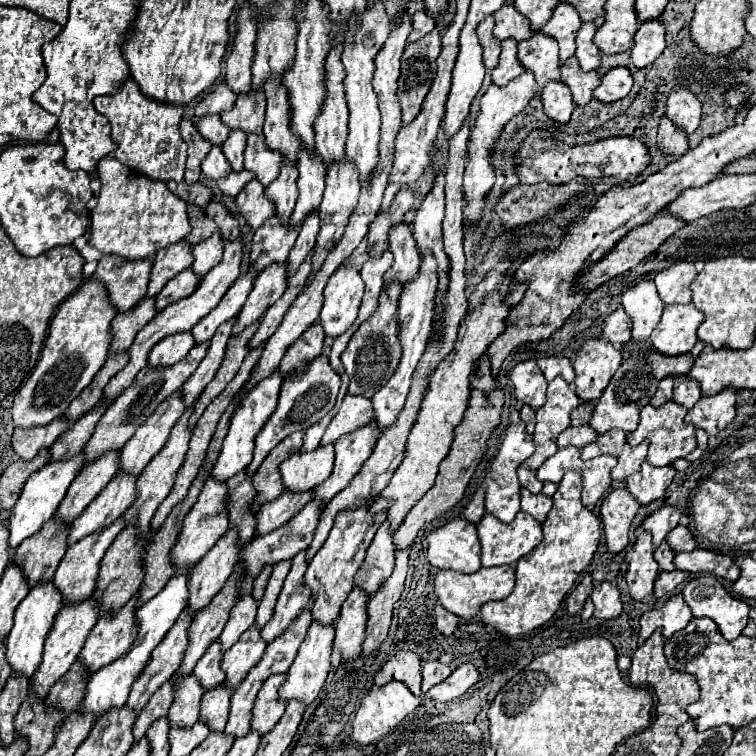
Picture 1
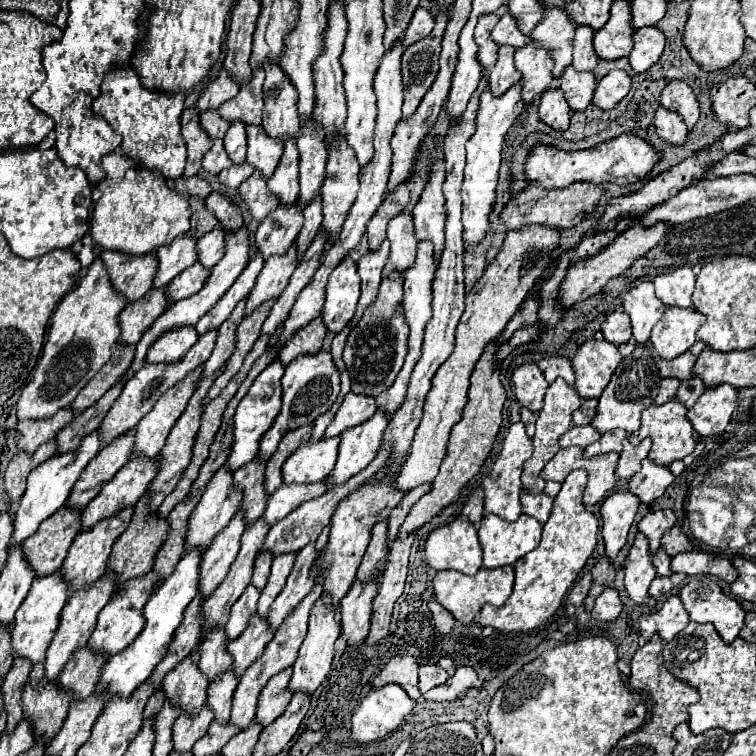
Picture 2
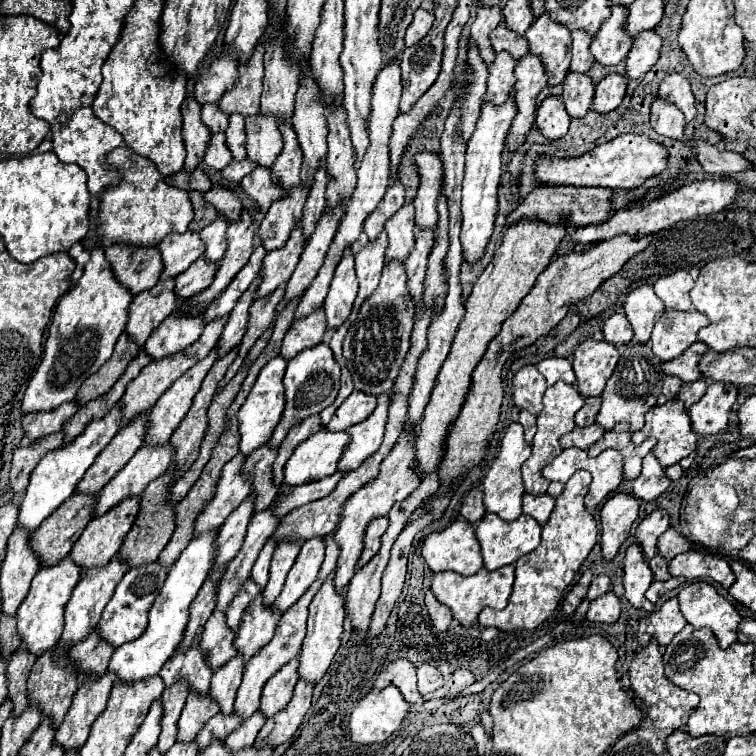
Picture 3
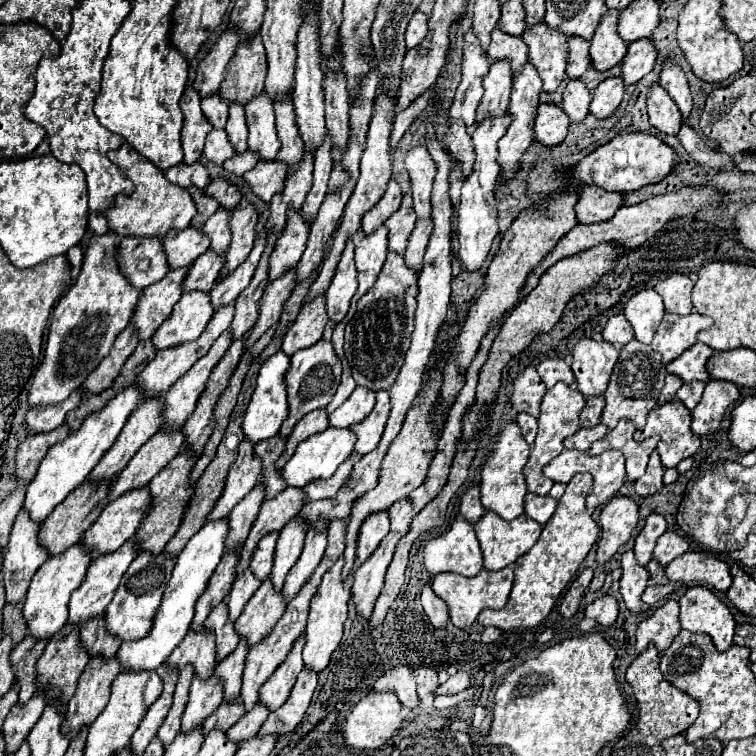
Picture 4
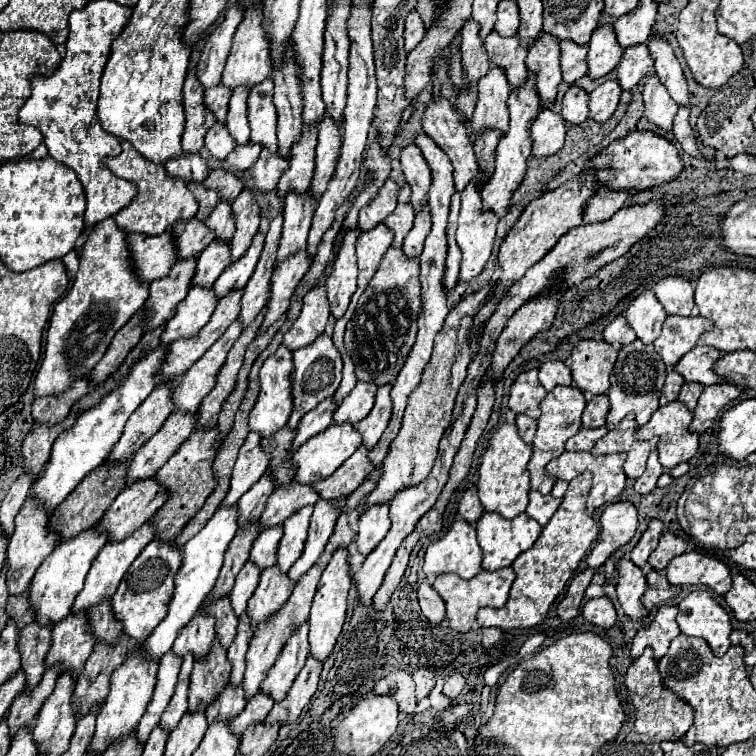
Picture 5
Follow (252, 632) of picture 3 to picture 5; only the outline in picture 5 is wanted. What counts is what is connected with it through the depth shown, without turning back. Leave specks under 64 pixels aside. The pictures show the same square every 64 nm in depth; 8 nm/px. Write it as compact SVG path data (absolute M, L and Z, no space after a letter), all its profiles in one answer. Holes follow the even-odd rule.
M276 564L272 568L262 570L258 588L248 600L246 614L252 618L252 626L272 616L276 610L284 606L292 592L292 580L288 580L286 572L276 572Z

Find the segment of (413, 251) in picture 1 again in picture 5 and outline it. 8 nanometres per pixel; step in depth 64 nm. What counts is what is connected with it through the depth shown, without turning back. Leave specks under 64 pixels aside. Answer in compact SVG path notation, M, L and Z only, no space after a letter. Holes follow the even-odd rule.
M404 184L400 188L398 206L392 212L392 216L388 216L384 220L384 224L394 232L394 246L402 248L402 240L404 240L404 236L408 234L408 230L414 224L414 208L410 204L410 188L408 188L408 184Z

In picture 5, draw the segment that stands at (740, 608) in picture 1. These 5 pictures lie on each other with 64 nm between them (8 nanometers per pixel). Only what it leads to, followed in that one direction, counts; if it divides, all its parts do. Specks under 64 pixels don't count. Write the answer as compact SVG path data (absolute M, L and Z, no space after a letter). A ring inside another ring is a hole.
M696 590L680 602L676 622L682 634L704 638L716 656L730 648L730 616L706 590Z

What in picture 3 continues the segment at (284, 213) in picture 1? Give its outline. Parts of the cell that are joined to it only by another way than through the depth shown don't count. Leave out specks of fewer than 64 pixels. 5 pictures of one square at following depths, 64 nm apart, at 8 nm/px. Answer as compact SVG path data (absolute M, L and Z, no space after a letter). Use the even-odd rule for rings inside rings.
M278 124L278 130L282 134L284 148L280 156L276 158L276 164L272 164L272 176L276 182L284 186L284 192L288 192L292 186L300 184L302 152L300 152L300 144L296 140L296 132L292 124Z

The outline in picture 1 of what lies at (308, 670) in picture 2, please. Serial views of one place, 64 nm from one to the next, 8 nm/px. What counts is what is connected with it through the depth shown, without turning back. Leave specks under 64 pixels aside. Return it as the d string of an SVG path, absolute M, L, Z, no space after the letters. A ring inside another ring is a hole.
M314 620L308 628L308 634L306 634L304 642L300 644L300 650L298 650L298 656L296 656L294 664L286 672L288 680L278 690L282 700L302 700L304 704L310 704L318 696L318 692L322 690L322 686L326 682L326 676L330 672L332 642L334 642L334 624L316 624L316 620Z

